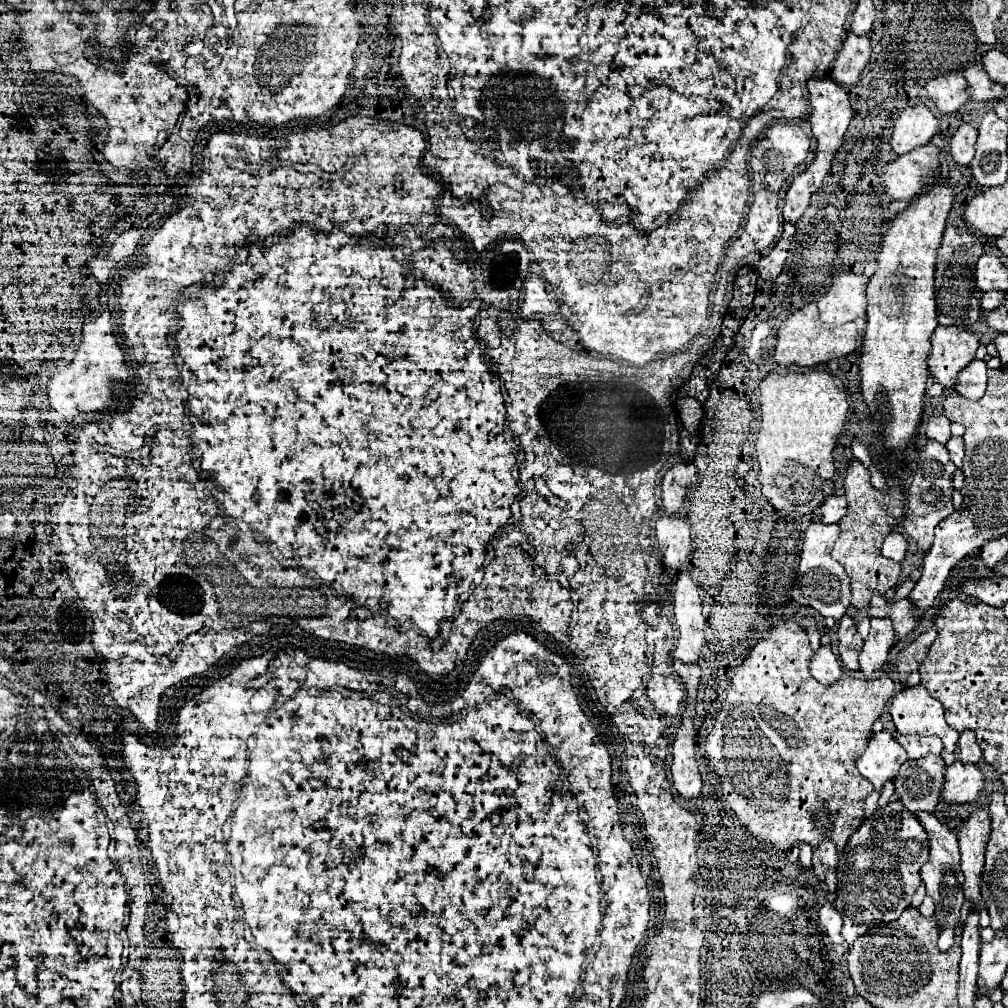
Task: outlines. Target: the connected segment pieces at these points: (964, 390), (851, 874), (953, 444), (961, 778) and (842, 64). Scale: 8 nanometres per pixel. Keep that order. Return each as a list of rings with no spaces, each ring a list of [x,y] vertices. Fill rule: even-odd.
[[[972,360],[960,374],[954,390],[970,400],[978,400],[986,390],[986,360]]]
[[[900,800],[890,802],[886,808],[878,808],[862,822],[852,840],[848,840],[846,848],[842,850],[840,870],[836,870],[838,890],[834,904],[842,914],[842,934],[848,944],[866,934],[872,926],[886,922],[886,918],[894,920],[898,912],[910,906],[910,896],[914,896],[916,888],[922,884],[920,868],[928,860],[928,854],[930,844],[926,844],[926,830],[912,812],[902,808]],[[890,906],[894,916],[886,916]]]
[[[952,436],[952,438],[946,442],[946,448],[948,448],[950,456],[952,456],[952,462],[954,462],[958,468],[962,468],[962,458],[964,458],[964,440],[962,440],[962,436]]]
[[[956,760],[944,774],[946,782],[942,786],[942,798],[950,804],[972,802],[984,788],[984,776],[974,764],[962,764]]]
[[[848,34],[844,48],[836,58],[832,76],[842,88],[854,88],[866,64],[870,64],[870,34],[868,36]]]

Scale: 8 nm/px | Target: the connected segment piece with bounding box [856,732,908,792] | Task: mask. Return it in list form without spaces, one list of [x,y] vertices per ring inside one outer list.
[[[878,732],[870,738],[868,748],[858,758],[856,766],[860,774],[874,784],[874,790],[880,792],[886,782],[892,782],[894,776],[898,776],[898,768],[906,760],[906,750],[888,732]]]

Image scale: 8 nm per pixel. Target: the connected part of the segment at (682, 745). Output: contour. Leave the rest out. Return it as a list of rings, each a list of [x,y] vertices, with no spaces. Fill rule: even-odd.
[[[686,716],[680,724],[672,744],[672,784],[682,800],[696,800],[702,792],[698,758],[706,758],[706,740],[710,740],[712,724],[694,724],[694,716]]]

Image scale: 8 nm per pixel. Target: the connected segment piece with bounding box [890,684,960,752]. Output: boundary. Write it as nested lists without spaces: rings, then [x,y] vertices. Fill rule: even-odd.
[[[922,684],[898,692],[890,704],[890,714],[900,734],[936,734],[948,752],[956,750],[960,734],[944,720],[942,702],[932,698]]]

